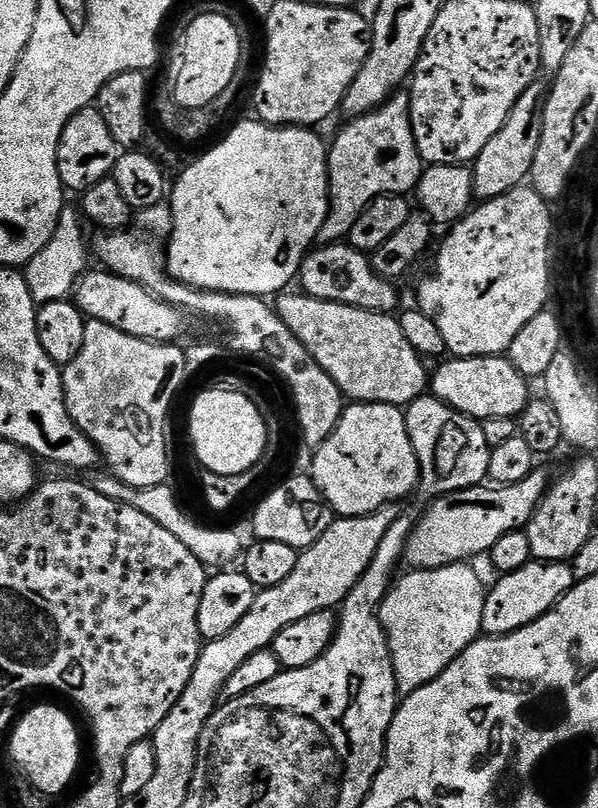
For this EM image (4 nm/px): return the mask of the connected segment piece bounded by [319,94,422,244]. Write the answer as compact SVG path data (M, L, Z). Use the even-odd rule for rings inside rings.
M401 94L393 95L392 99L386 101L381 108L375 108L374 111L369 112L367 116L357 116L347 121L348 125L341 130L336 136L336 141L331 141L328 149L328 213L326 214L326 222L322 222L322 230L320 231L319 239L324 244L338 244L347 241L348 235L354 230L354 222L358 222L358 218L366 209L368 205L375 202L379 196L404 196L411 193L416 185L420 183L420 174L422 171L422 161L420 158L420 151L416 145L414 138L414 130L412 129L412 115L408 109L409 97Z

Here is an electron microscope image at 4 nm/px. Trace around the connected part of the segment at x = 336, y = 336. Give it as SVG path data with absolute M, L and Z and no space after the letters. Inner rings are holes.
M285 290L275 297L276 315L306 346L318 366L334 378L349 401L407 406L425 395L430 384L429 369L424 369L425 361L406 342L406 334L402 334L395 315L326 302L300 290L292 291Z

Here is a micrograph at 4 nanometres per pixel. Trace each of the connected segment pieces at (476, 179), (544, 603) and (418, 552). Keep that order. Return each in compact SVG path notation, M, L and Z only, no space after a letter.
M533 82L518 98L502 130L494 134L494 138L476 157L471 169L474 196L477 201L492 200L495 196L506 194L512 188L521 187L529 179L530 165L540 141L540 118L545 96L545 85Z
M558 560L529 562L522 566L522 570L503 573L499 579L486 592L486 606L482 610L482 632L485 637L505 636L542 618L578 583L571 563Z
M540 471L526 474L522 482L462 489L433 500L410 534L403 563L409 564L409 569L419 570L468 562L473 559L471 556L491 553L494 542L498 542L502 534L527 529L530 518L550 487L547 474Z

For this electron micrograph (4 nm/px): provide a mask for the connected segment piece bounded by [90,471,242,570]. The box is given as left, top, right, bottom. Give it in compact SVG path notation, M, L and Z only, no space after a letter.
M97 471L96 477L90 480L94 490L98 490L102 494L106 494L106 498L114 498L114 502L122 502L126 506L134 506L136 510L142 510L142 514L146 514L150 518L154 518L154 522L158 522L158 526L166 526L166 530L170 530L170 534L174 534L174 538L178 538L178 542L182 542L182 546L186 546L194 558L198 558L203 562L205 569L208 570L224 570L241 559L242 543L240 544L240 536L236 532L231 532L228 528L203 528L196 520L191 520L186 513L180 509L180 504L176 501L176 496L171 492L168 484L159 484L153 488L135 488L130 486L119 475L106 476L104 473Z

